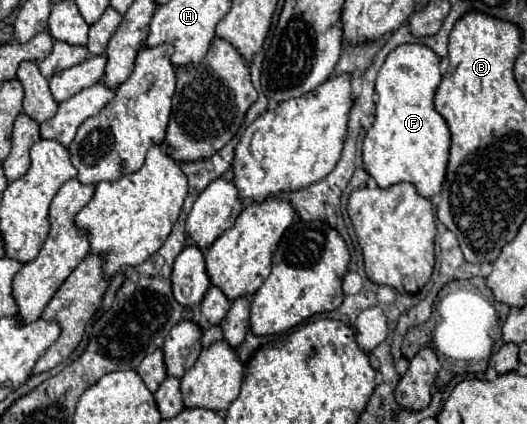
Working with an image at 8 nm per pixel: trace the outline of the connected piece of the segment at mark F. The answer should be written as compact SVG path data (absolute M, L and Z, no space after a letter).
M402 44L388 54L378 72L376 120L362 144L364 170L376 180L378 188L410 182L424 198L440 194L448 164L450 132L432 104L434 92L442 80L438 64L440 58L426 46Z

